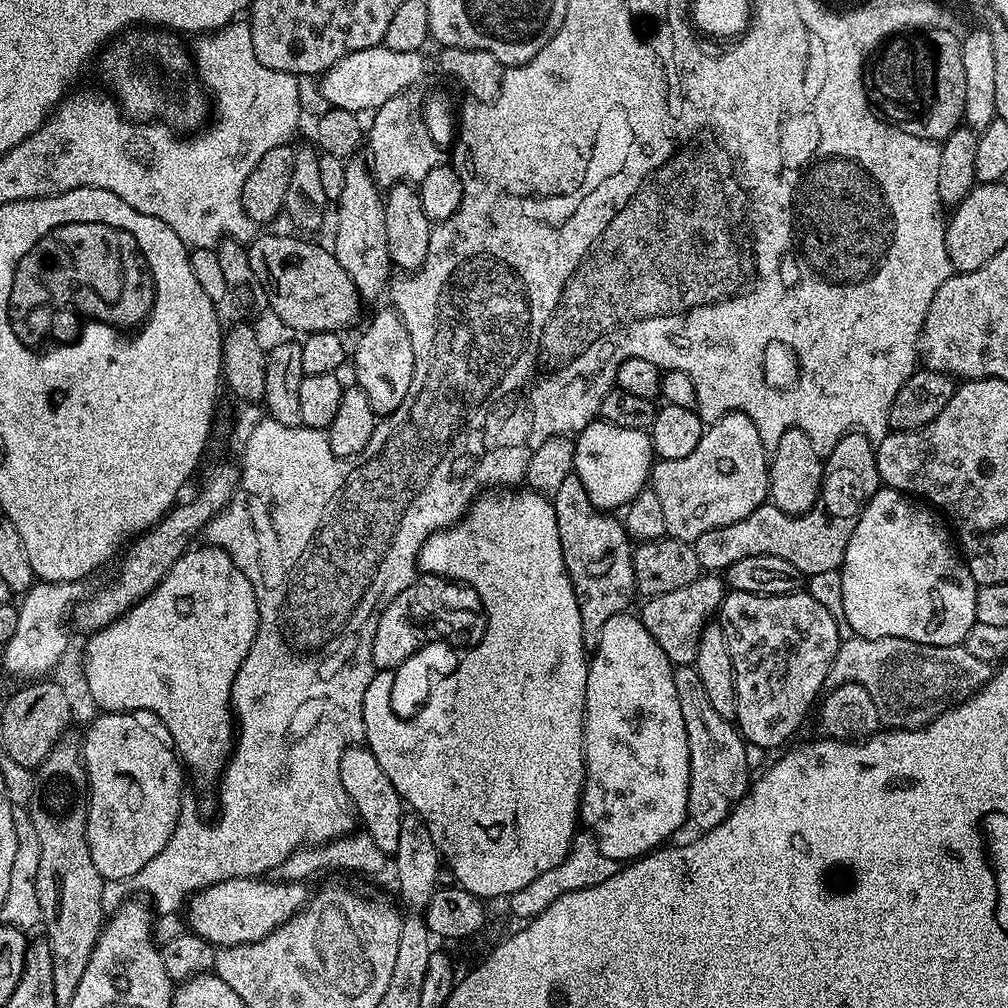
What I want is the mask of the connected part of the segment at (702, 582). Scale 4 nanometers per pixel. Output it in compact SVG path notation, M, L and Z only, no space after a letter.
M702 574L690 586L681 586L679 590L670 590L670 594L658 594L645 599L638 609L640 621L650 630L650 638L662 646L662 654L674 666L695 665L700 635L705 624L719 613L720 604L726 595L726 584L719 575Z

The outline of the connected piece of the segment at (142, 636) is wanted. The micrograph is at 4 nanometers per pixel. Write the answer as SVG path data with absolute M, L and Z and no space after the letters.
M196 546L185 552L182 558L178 558L178 562L174 562L174 566L170 566L170 574L162 578L162 582L149 596L142 598L129 612L122 614L114 622L110 622L110 626L93 632L87 637L88 645L84 648L84 684L88 687L89 698L104 712L127 712L129 714L153 712L164 723L165 730L172 735L171 747L182 761L183 767L187 769L190 776L190 771L192 771L192 776L198 783L208 784L212 779L213 783L223 773L224 765L227 764L234 747L232 687L234 678L240 669L240 661L246 658L251 643L254 642L255 632L258 630L259 612L251 582L246 578L246 574L242 574L242 570L238 570L230 554L226 554L222 548L203 547Z

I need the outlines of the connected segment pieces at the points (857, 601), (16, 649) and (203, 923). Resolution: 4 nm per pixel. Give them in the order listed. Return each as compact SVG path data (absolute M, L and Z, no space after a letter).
M881 486L860 511L838 572L843 623L848 623L855 635L871 640L893 636L930 646L963 645L966 634L976 624L974 598L978 585L954 543L953 533L936 521L935 514L919 499L887 486Z
M36 582L27 592L23 593L21 600L24 601L19 601L18 604L16 633L14 638L10 638L10 642L3 645L2 648L4 668L10 675L40 678L48 674L48 671L63 658L64 651L68 648L70 617L85 595L84 586L80 582L71 584L66 582L58 582L57 584Z
M246 876L211 884L187 901L187 927L220 948L261 940L308 903L310 892L303 887L305 885L300 882L273 882L268 878Z

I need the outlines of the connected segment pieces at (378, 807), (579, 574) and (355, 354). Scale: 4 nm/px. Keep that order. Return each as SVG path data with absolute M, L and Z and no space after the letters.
M350 746L340 758L340 777L359 823L360 820L364 823L363 831L373 839L380 850L387 854L395 853L400 820L406 815L406 808L398 790L394 790L394 782L390 782L390 778L386 778L386 770L378 766L378 758L374 758L367 746Z
M573 474L562 481L562 486L551 493L554 514L558 522L558 542L562 546L562 558L572 583L582 618L582 634L585 649L594 650L602 626L619 612L628 612L632 596L637 595L634 566L632 565L633 541L619 519L590 502L586 486Z
M399 311L380 312L364 328L364 333L356 340L356 349L350 352L350 368L356 371L355 387L366 390L366 398L370 398L370 406L374 406L377 414L393 412L401 405L410 387L411 375L414 372L414 353L410 344L410 334L400 317Z

